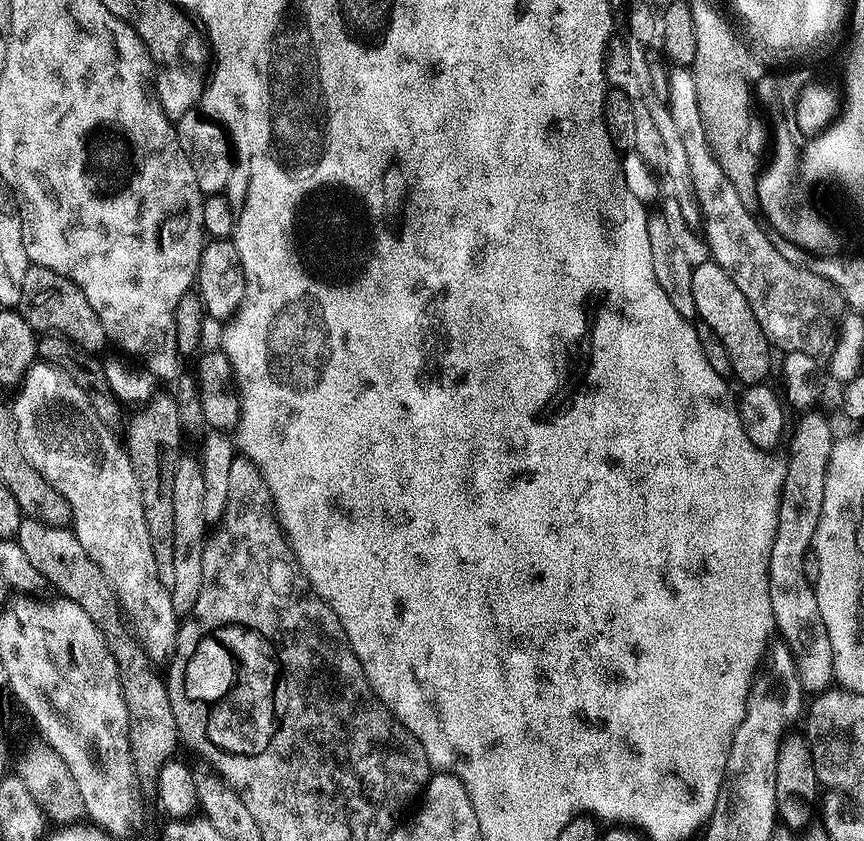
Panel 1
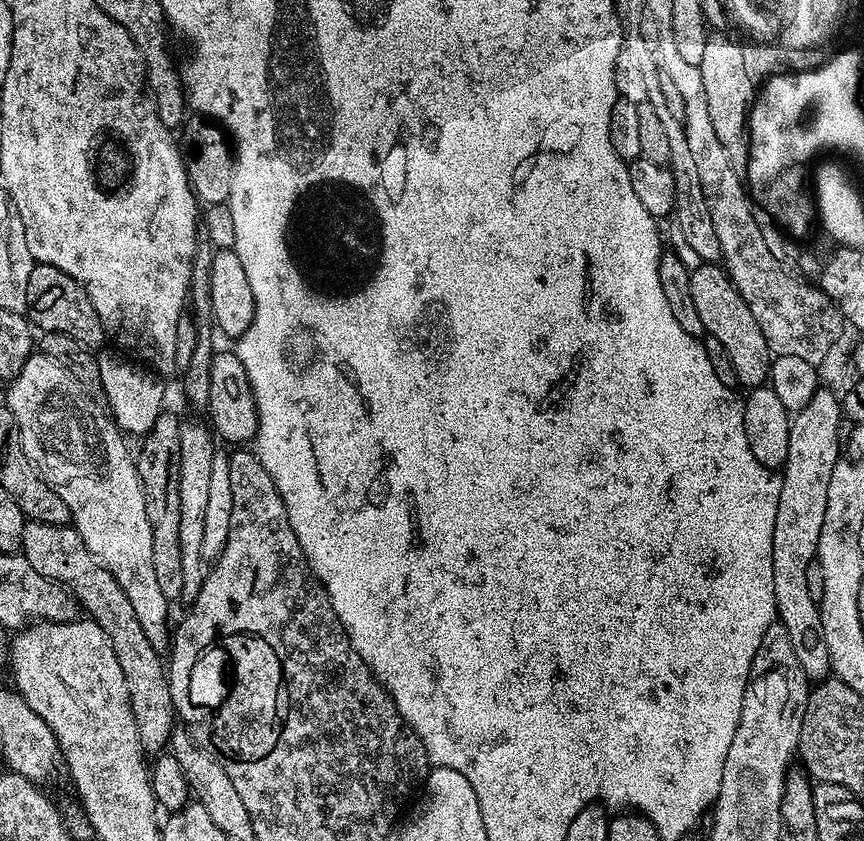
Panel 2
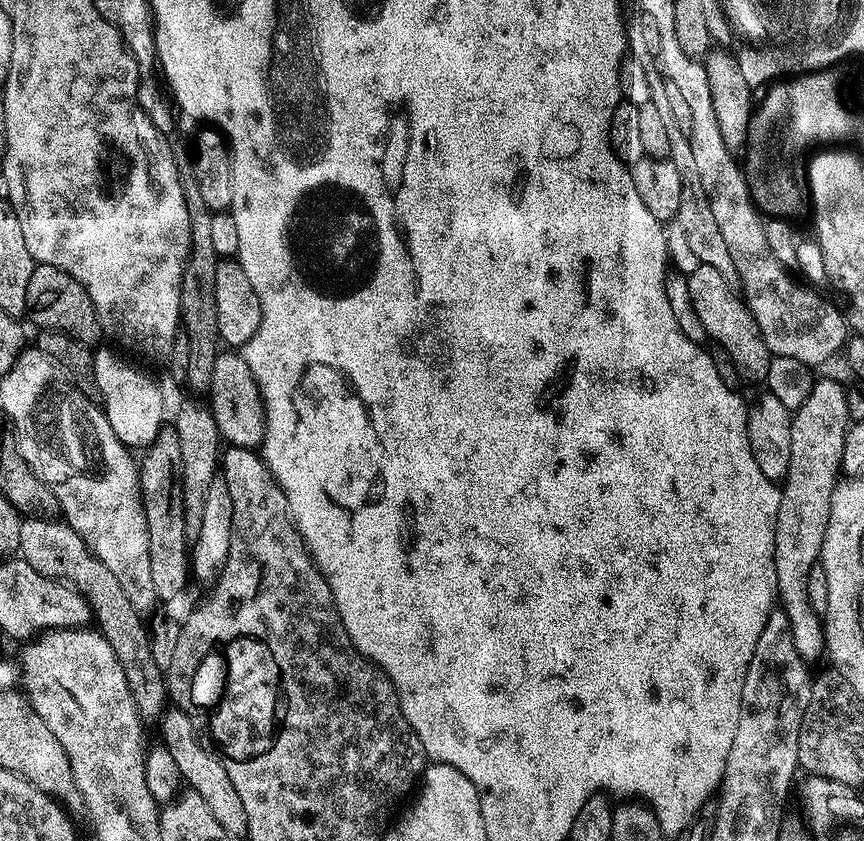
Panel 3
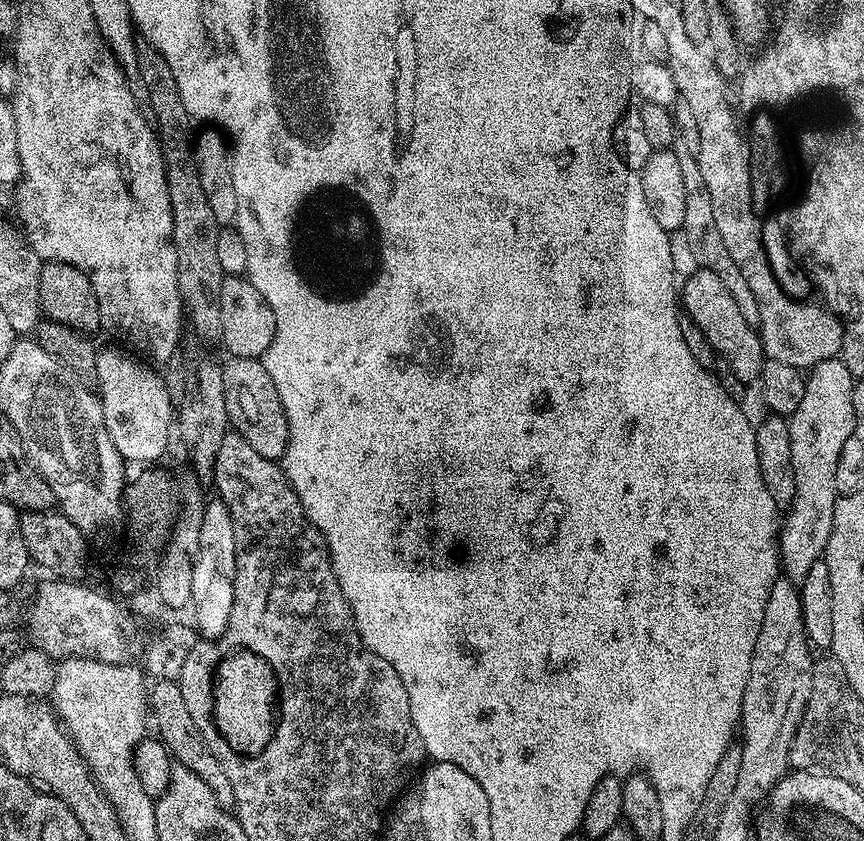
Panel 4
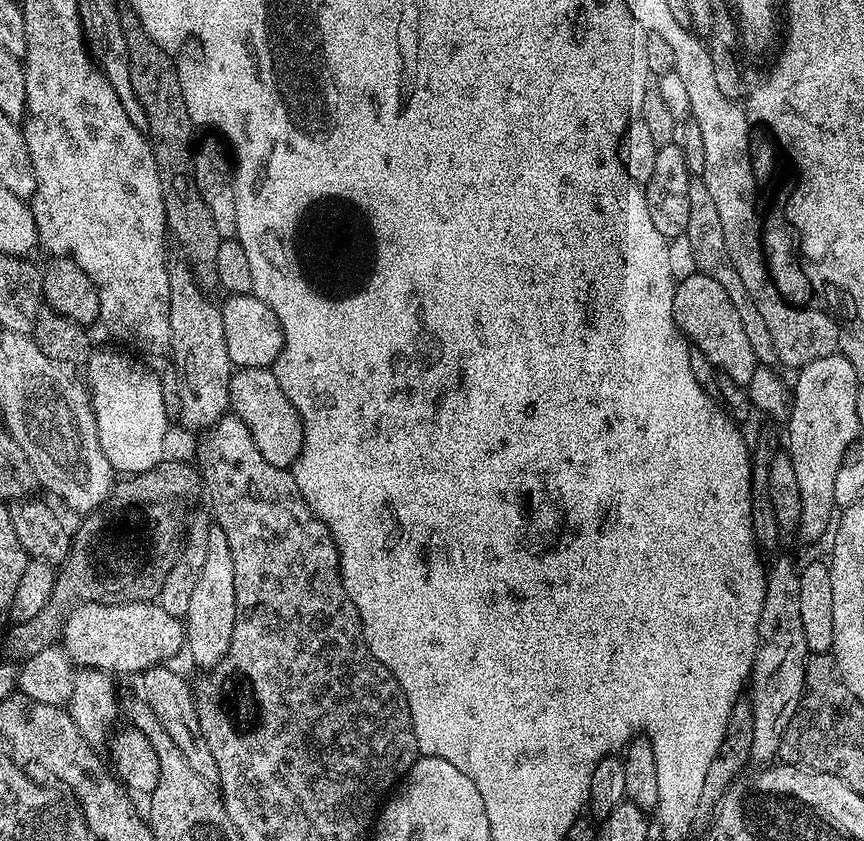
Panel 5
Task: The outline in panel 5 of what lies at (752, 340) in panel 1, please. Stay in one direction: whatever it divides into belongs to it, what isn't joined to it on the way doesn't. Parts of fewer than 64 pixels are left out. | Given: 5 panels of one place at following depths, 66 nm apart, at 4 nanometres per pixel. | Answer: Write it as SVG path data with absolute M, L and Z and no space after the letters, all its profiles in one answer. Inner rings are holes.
M696 271L692 276L681 279L674 294L674 318L691 347L700 350L719 375L734 378L734 382L745 386L750 378L754 378L758 363L746 338L745 327L726 291L714 278Z

